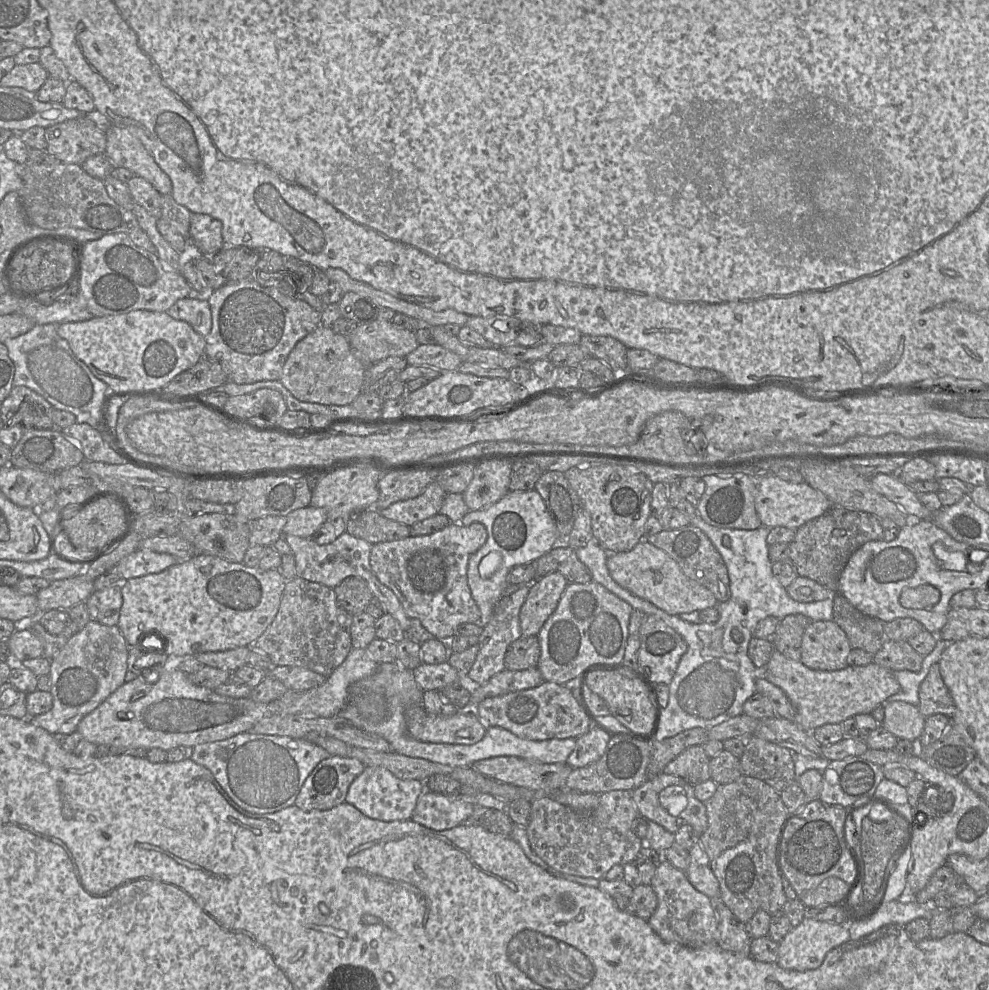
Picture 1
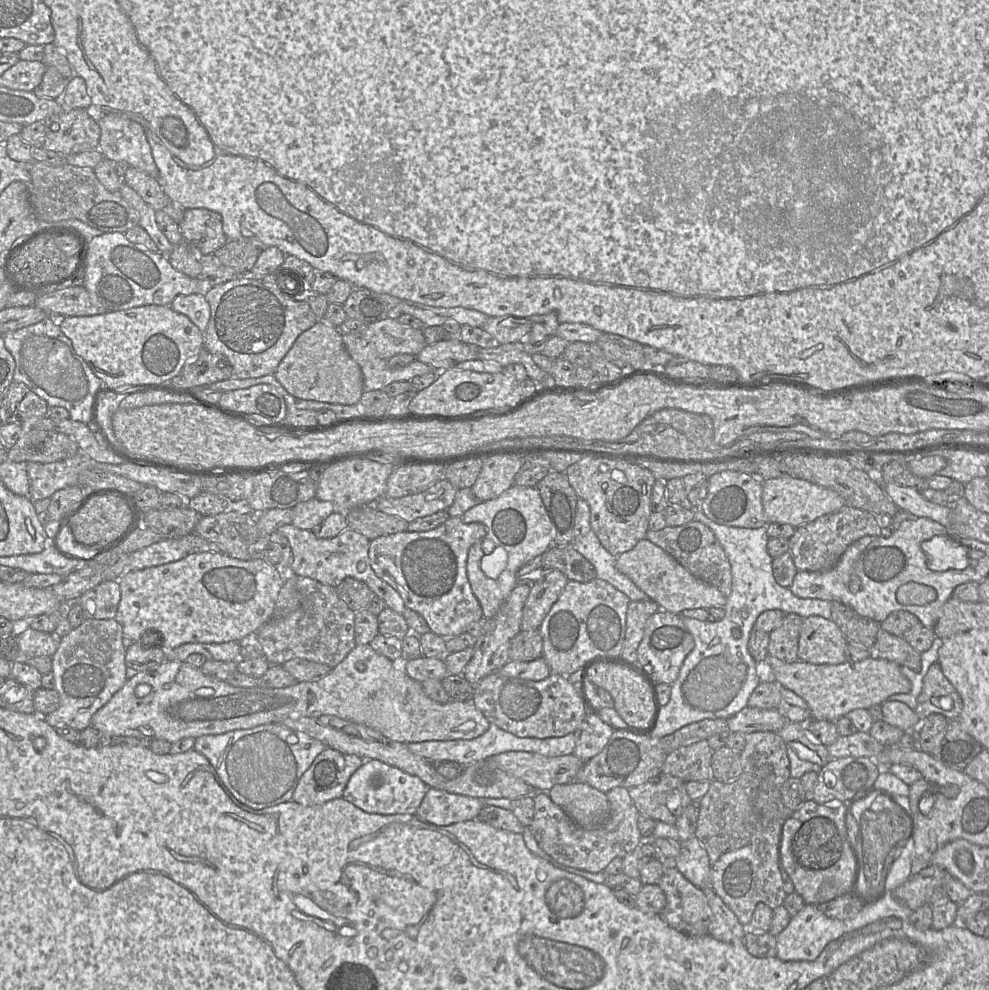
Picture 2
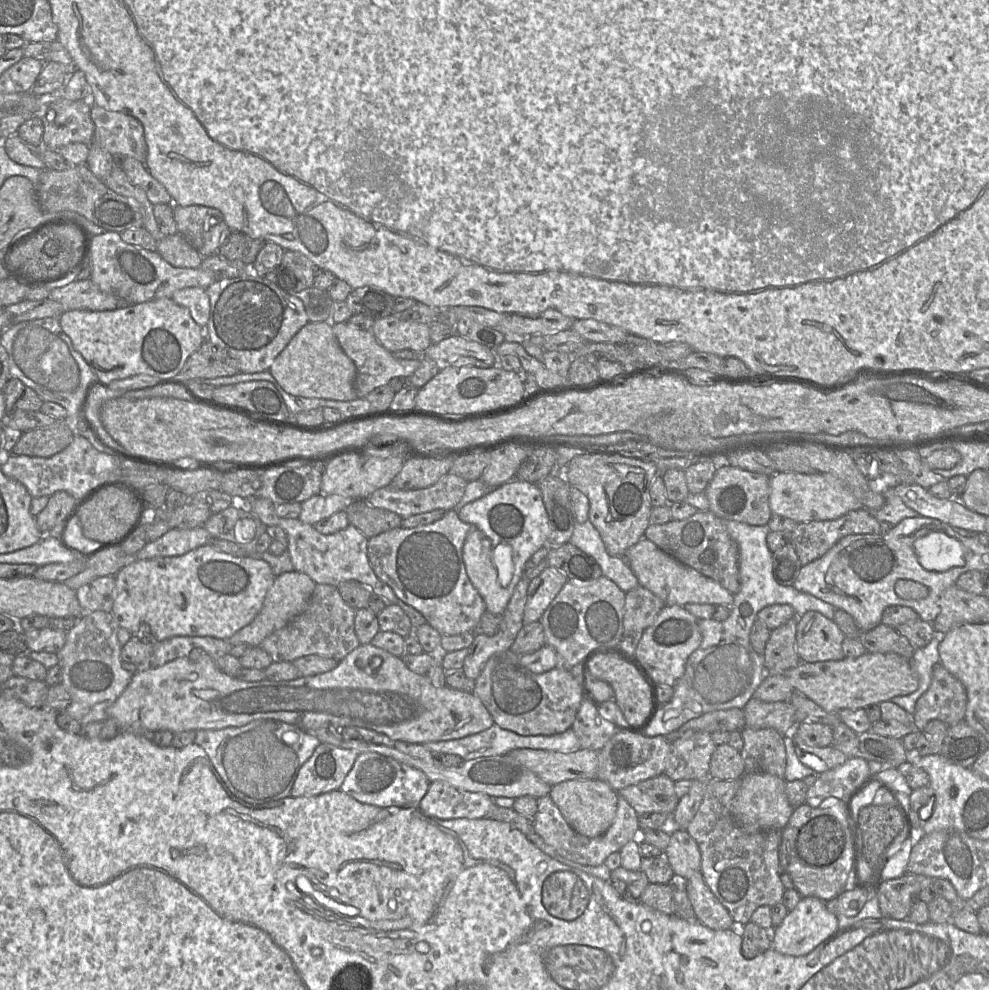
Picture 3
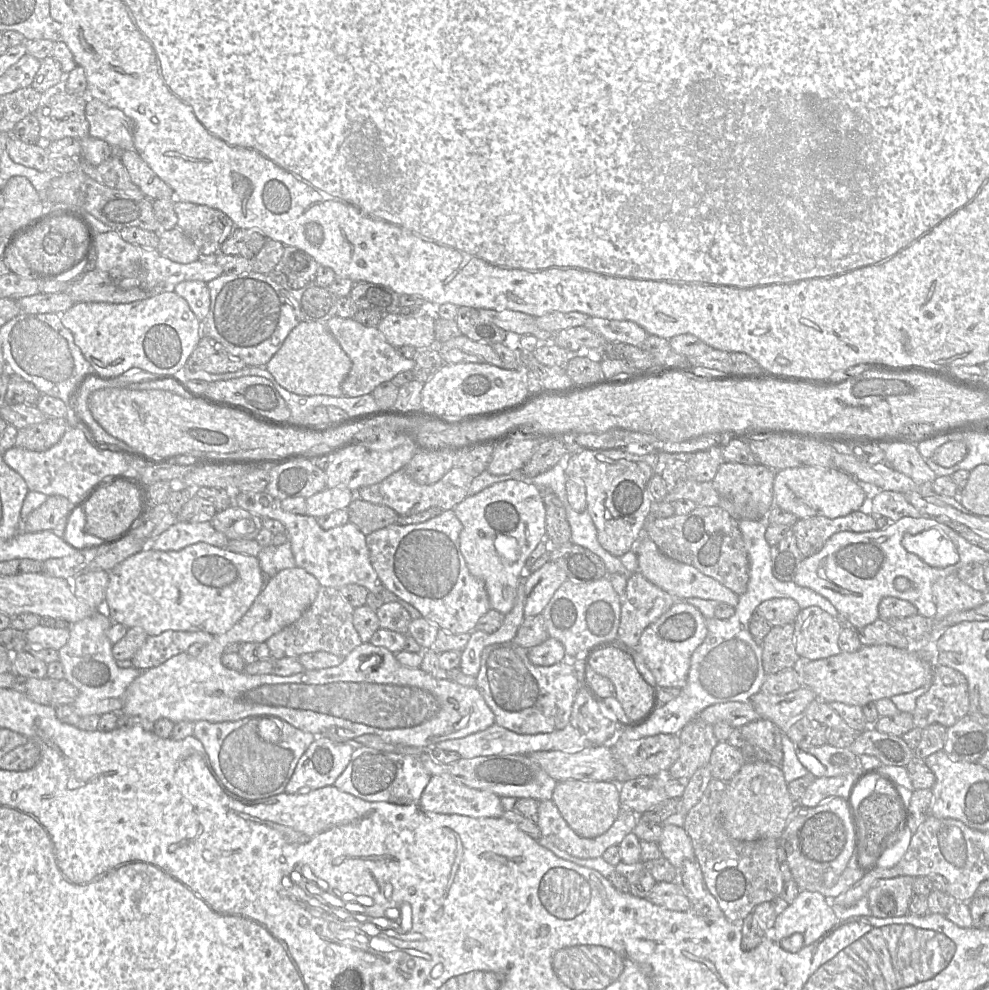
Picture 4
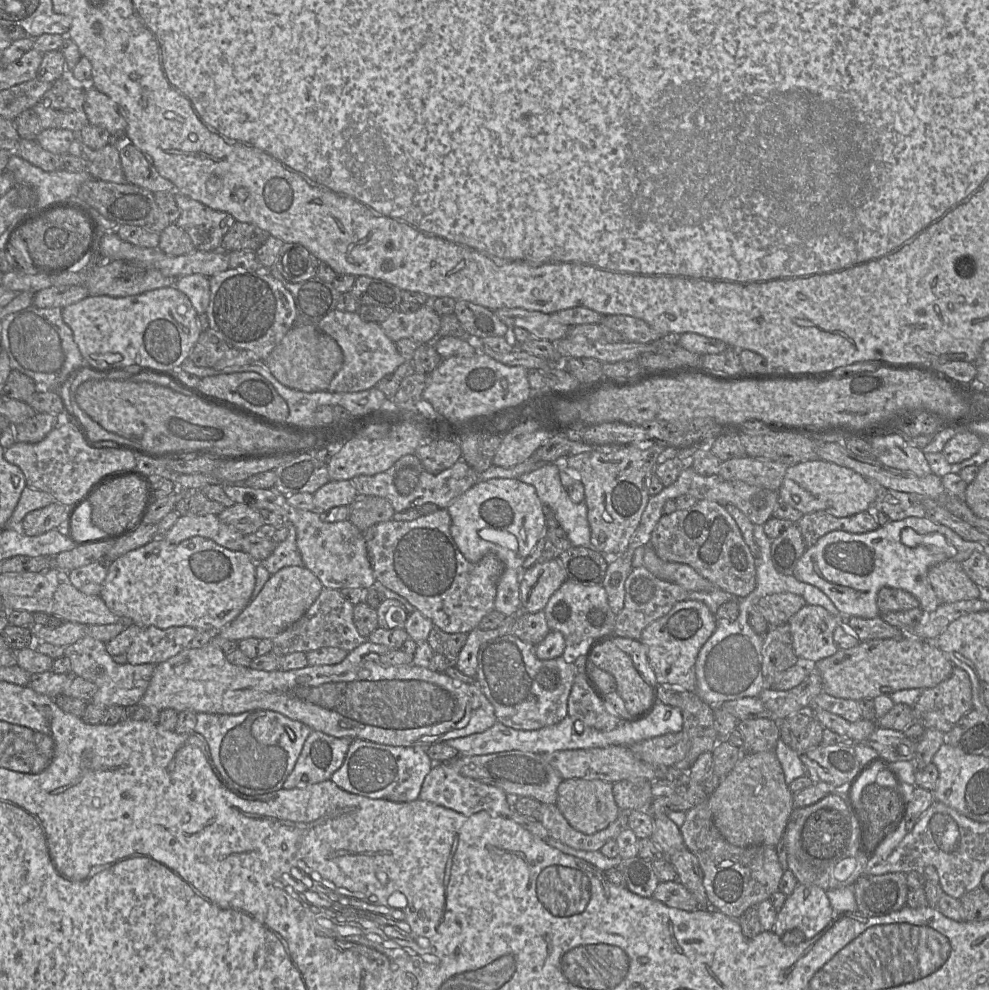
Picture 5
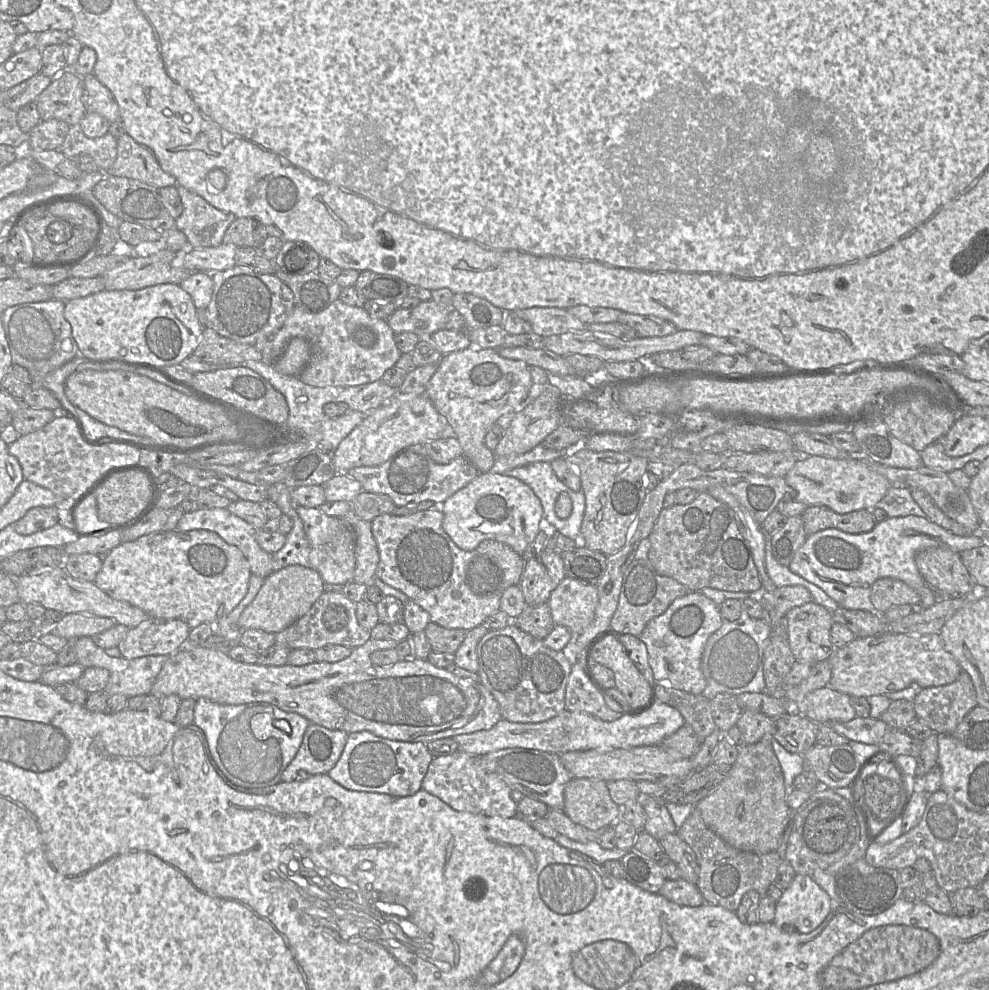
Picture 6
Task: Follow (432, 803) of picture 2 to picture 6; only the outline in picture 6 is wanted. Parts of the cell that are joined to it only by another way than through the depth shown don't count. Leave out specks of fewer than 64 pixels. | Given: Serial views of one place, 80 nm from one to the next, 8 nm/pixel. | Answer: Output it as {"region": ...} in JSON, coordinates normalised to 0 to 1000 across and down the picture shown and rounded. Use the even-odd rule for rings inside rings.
{"region":[[[466,758],[439,765],[427,790],[427,798],[442,805],[456,817],[494,826],[516,827],[525,823],[524,813],[517,805],[517,796],[502,782],[484,773],[484,765]]]}

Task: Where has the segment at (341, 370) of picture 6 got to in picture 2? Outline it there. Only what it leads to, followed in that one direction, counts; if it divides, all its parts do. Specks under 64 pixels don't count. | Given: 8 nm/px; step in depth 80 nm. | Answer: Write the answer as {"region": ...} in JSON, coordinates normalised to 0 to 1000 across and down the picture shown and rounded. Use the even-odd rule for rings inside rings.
{"region":[[[348,336],[346,341],[350,355],[365,372],[367,395],[388,393],[396,386],[415,385],[438,374],[433,368],[422,363],[407,372],[396,373],[392,370],[391,364],[385,362],[366,338]]]}

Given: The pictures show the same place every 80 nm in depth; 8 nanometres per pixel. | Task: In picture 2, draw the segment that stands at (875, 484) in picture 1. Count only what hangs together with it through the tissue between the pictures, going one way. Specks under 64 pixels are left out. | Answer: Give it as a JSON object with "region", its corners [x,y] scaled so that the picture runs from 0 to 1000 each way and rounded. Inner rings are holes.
{"region":[[[905,488],[892,489],[896,499],[908,511],[928,522],[940,523],[960,534],[963,511],[945,509],[937,505],[932,497],[925,493]]]}

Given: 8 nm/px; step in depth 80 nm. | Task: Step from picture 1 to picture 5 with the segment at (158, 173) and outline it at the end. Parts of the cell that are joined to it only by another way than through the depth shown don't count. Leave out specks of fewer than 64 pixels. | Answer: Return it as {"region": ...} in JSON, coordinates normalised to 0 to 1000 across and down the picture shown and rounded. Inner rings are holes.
{"region":[[[93,85],[86,87],[86,114],[90,124],[107,130],[112,136],[127,137],[128,119],[123,109]]]}

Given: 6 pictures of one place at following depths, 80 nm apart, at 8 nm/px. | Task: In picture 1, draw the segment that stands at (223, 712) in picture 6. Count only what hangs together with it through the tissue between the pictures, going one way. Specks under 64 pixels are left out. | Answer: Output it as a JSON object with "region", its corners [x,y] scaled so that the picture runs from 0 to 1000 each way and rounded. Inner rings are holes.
{"region":[[[245,739],[195,755],[193,768],[209,776],[242,816],[258,822],[298,815],[299,805],[315,778],[334,761],[305,745]]]}

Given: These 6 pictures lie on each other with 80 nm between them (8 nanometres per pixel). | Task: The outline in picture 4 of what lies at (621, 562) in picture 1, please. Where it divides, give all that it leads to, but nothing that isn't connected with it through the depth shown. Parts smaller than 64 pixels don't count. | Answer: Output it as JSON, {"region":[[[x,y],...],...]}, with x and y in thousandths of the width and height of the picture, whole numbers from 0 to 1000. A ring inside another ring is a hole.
{"region":[[[649,541],[640,555],[645,563],[645,577],[658,589],[673,597],[686,606],[695,604],[709,604],[724,606],[744,613],[747,601],[736,595],[722,584],[712,581],[703,573],[678,565],[671,561],[664,551],[655,542]]]}

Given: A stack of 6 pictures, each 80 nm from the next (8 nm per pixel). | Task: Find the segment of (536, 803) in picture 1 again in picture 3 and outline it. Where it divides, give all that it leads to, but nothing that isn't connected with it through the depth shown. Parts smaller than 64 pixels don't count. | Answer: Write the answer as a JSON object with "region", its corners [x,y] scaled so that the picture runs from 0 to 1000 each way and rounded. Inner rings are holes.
{"region":[[[555,803],[543,807],[543,821],[538,832],[540,841],[545,843],[566,865],[592,875],[610,873],[617,863],[627,861],[633,852],[646,847],[647,842],[645,822],[627,803],[625,803],[623,824],[619,833],[610,843],[603,846],[595,846],[581,840],[572,830]]]}

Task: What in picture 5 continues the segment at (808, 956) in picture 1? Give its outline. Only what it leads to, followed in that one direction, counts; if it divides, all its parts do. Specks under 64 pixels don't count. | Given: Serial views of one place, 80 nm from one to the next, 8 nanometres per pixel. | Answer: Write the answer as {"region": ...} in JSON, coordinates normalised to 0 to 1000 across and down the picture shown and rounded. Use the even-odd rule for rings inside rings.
{"region":[[[807,892],[786,920],[782,940],[791,945],[796,940],[809,940],[820,948],[840,930],[842,918],[835,901],[825,894]]]}

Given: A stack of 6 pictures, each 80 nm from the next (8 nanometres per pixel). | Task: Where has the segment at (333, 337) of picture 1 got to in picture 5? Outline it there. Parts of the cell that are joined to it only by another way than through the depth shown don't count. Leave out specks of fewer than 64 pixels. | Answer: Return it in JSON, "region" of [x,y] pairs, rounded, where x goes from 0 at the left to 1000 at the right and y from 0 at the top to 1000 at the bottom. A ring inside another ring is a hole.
{"region":[[[298,327],[269,362],[276,380],[287,390],[306,396],[332,394],[335,384],[347,369],[342,346],[317,327]]]}

